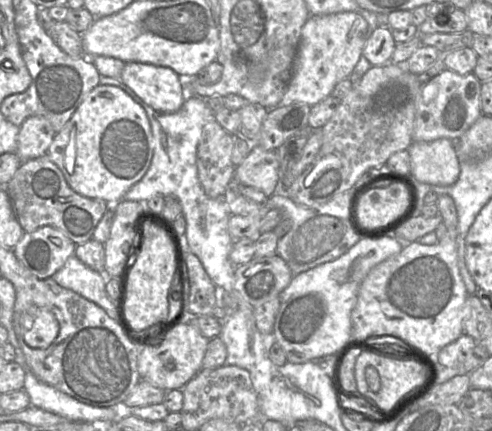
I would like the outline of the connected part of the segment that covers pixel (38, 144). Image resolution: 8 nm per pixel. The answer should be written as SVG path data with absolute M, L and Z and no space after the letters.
M44 116L26 118L17 135L16 154L21 162L47 154L55 133L53 126Z

